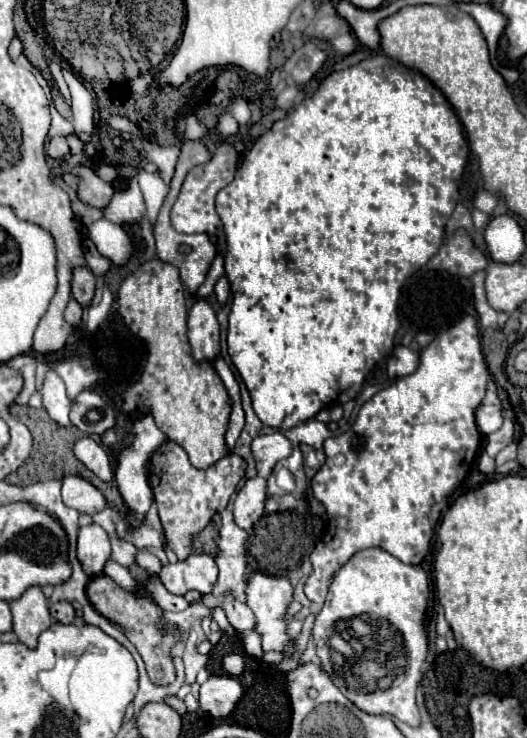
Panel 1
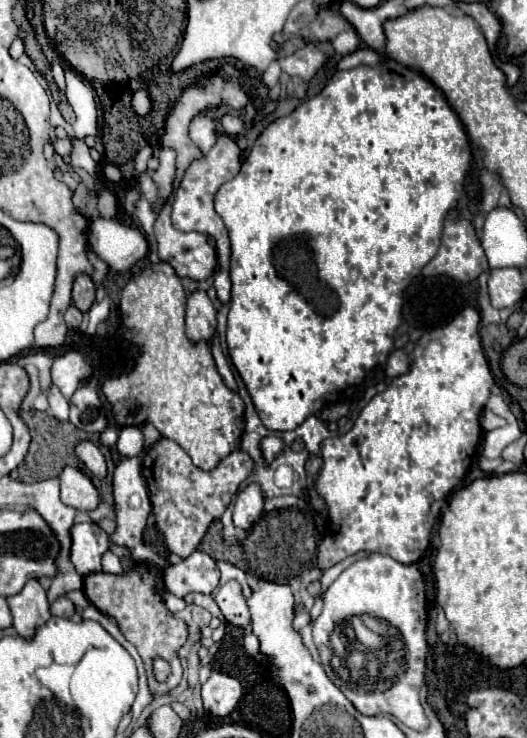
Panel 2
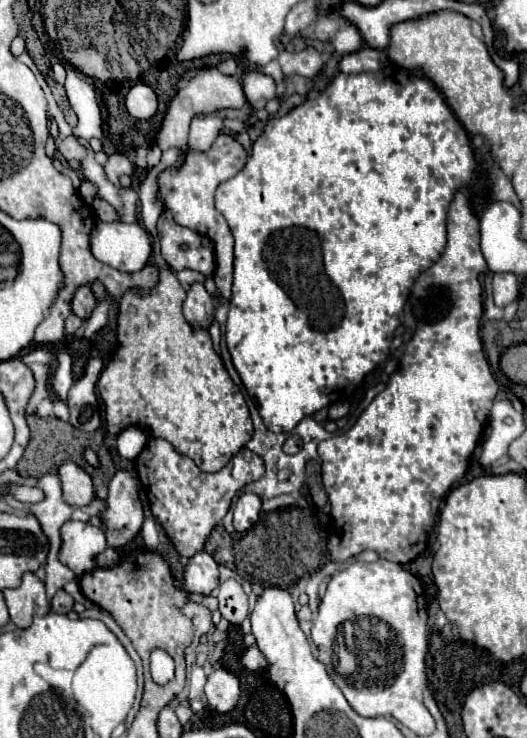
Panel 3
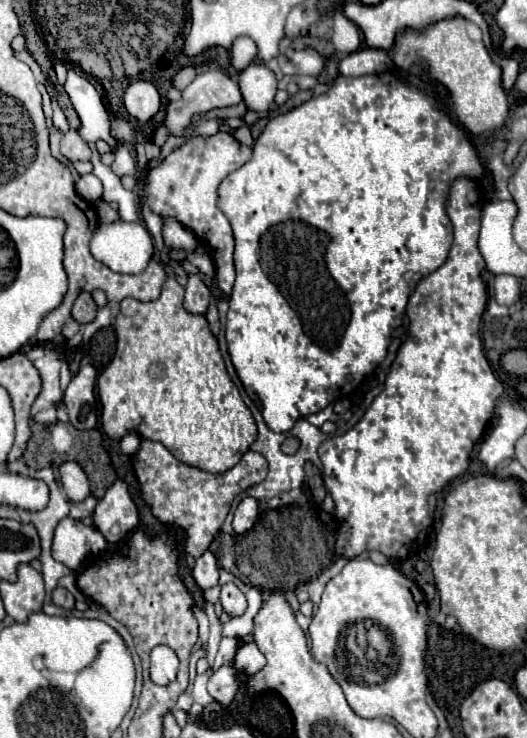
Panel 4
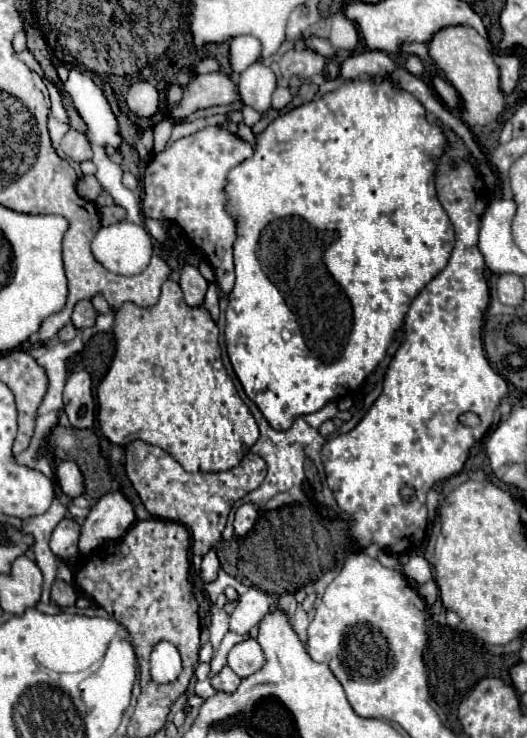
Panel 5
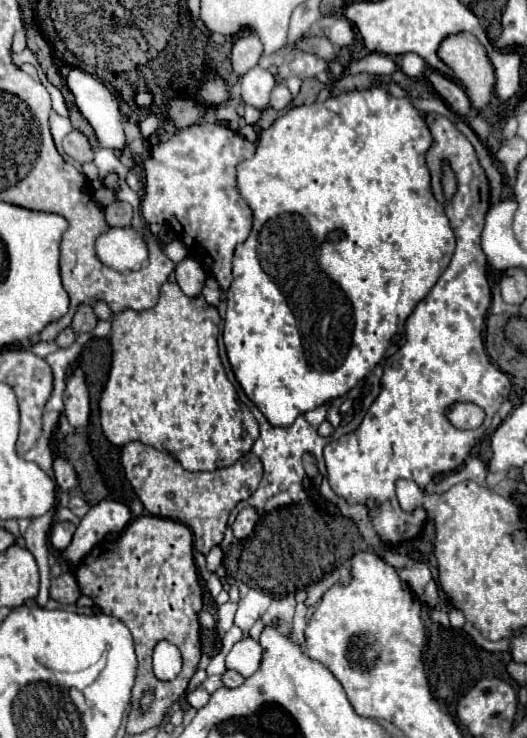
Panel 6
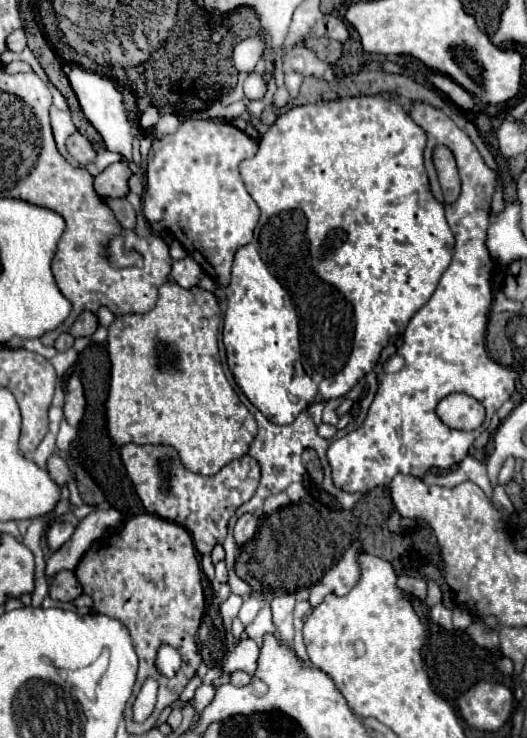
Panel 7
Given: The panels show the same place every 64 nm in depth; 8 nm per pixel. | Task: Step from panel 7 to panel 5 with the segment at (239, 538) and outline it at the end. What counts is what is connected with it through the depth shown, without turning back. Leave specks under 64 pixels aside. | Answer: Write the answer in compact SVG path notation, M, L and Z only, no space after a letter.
M242 504L238 510L236 510L236 518L234 518L234 534L236 536L244 536L256 522L258 518L258 510L254 504Z

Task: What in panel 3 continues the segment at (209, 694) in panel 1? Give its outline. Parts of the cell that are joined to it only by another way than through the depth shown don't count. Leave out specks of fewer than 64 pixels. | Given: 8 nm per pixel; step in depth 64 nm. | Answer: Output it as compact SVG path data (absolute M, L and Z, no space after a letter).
M218 668L208 676L204 692L208 698L208 708L212 708L216 712L228 712L238 702L240 682L226 668Z

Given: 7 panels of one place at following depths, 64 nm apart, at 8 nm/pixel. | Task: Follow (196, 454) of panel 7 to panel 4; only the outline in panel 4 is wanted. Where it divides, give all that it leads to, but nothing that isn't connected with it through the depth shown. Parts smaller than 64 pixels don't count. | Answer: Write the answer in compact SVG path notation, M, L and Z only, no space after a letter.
M168 276L164 286L162 286L162 294L160 294L158 300L138 302L138 300L126 298L126 300L120 302L120 314L116 316L116 338L118 338L116 354L114 354L112 362L108 364L108 368L102 372L102 376L98 378L98 396L100 396L100 402L102 402L102 430L116 442L120 442L124 436L128 436L130 430L132 432L136 430L138 436L164 444L180 462L184 462L188 466L200 468L204 472L226 472L226 470L230 470L232 466L236 466L240 462L240 456L244 456L244 452L250 450L252 442L258 436L256 422L254 422L250 410L246 408L246 404L242 402L238 388L234 388L234 384L232 384L232 380L230 380L230 376L226 372L226 366L224 366L224 360L222 360L222 354L220 354L220 348L218 348L218 340L212 334L206 316L186 312L184 306L182 306L182 296L184 296L182 286L174 280L174 276Z

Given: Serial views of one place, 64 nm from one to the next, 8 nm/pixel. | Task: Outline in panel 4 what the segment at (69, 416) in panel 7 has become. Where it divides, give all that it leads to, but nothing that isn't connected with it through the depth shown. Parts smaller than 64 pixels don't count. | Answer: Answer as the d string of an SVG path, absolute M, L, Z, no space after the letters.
M82 364L78 374L70 380L64 392L64 406L70 416L70 424L78 430L90 430L96 426L98 408L94 398L96 370L90 364Z

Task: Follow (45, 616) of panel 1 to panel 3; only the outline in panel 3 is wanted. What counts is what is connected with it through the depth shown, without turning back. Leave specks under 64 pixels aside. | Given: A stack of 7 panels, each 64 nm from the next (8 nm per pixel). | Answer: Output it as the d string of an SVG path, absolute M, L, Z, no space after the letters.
M26 572L18 588L4 588L2 594L10 618L18 628L28 628L34 616L44 616L50 610L44 584L38 580L34 572Z

